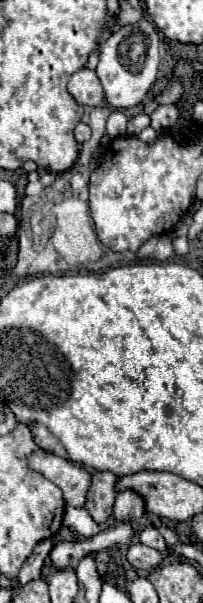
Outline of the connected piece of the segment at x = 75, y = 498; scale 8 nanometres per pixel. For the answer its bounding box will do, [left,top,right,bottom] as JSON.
[28,451,92,507]

